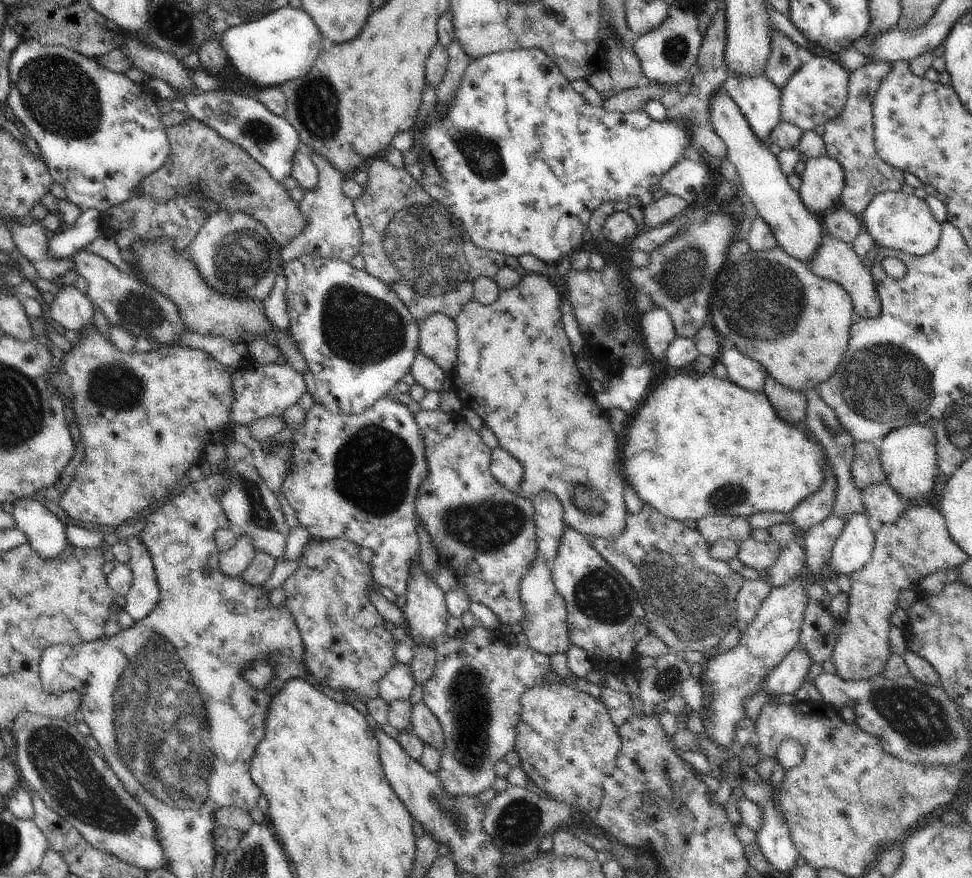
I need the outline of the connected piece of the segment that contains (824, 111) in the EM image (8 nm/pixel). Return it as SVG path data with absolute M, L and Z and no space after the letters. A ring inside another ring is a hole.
M814 56L798 69L781 90L780 120L796 125L803 131L814 131L816 126L825 126L843 111L847 101L848 81L849 73L832 58Z

